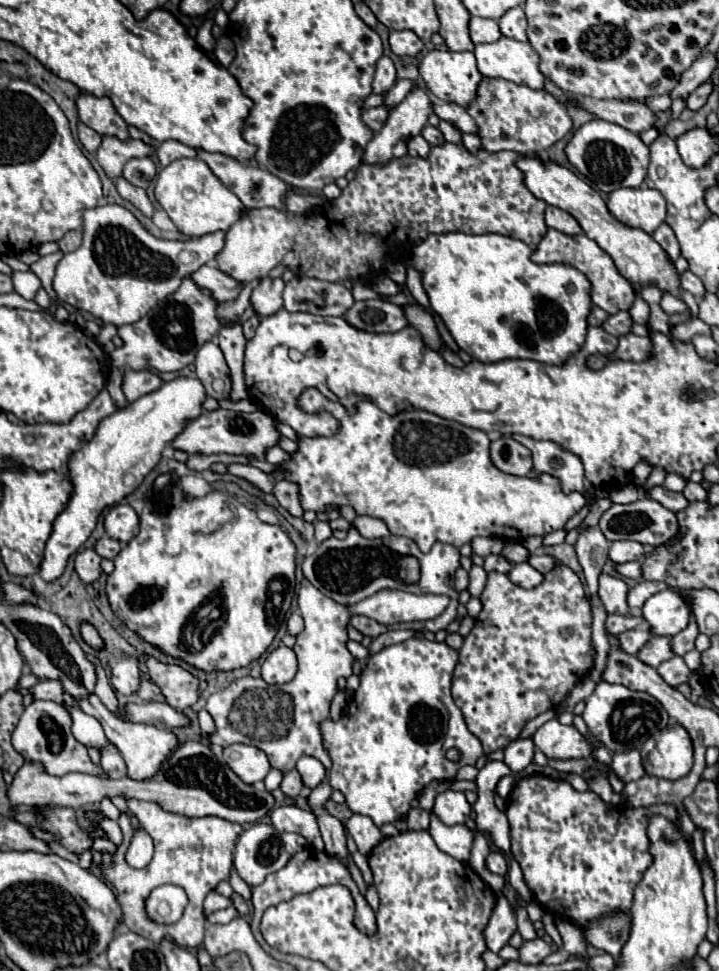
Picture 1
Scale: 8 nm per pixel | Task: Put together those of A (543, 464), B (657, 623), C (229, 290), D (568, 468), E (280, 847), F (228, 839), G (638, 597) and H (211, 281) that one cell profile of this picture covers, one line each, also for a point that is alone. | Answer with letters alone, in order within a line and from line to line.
A D
B
C H
E
F
G

